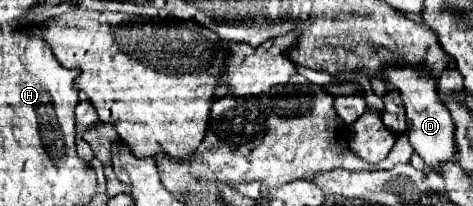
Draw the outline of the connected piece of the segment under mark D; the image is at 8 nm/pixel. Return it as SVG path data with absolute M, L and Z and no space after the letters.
M389 63L383 73L387 77L387 83L401 95L401 101L405 105L407 125L409 125L407 135L409 135L413 149L423 157L423 161L427 163L427 167L431 171L439 171L441 163L453 161L453 155L455 155L453 131L455 131L455 127L453 127L447 107L439 99L437 79L431 73L423 73L421 69L401 67L401 65L393 65L393 63Z

